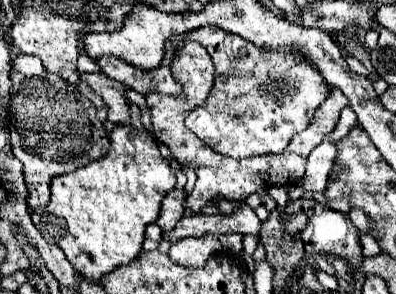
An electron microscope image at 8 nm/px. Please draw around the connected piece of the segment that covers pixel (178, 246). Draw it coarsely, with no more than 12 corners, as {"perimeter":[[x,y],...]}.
{"perimeter":[[212,235],[176,241],[168,257],[182,267],[204,267],[220,251]]}

